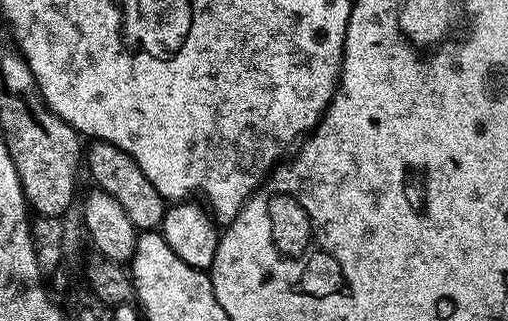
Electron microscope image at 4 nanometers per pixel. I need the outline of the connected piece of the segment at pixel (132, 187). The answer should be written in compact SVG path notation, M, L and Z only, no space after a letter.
M91 141L84 150L84 166L90 169L90 178L97 189L108 192L112 200L117 200L124 212L128 212L128 220L132 220L139 232L154 232L162 225L162 218L168 207L167 199L152 188L148 176L140 172L140 164L136 164L134 157L120 148L107 142Z

